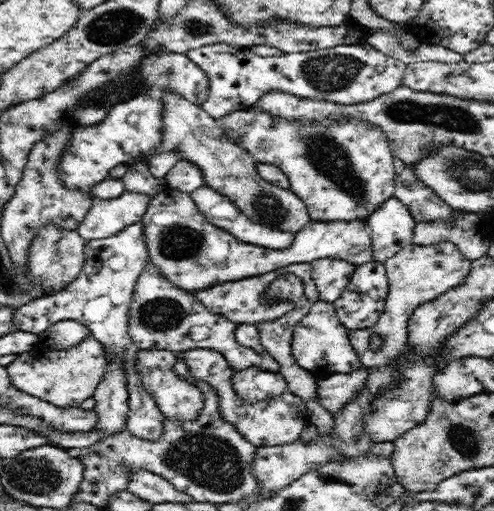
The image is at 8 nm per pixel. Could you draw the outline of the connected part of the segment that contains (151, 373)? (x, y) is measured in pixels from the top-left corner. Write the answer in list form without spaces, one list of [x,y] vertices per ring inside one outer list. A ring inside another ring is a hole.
[[[139,350],[136,354],[136,371],[143,387],[153,398],[162,415],[171,420],[196,420],[204,408],[204,393],[198,385],[175,373],[177,354],[170,350]]]

